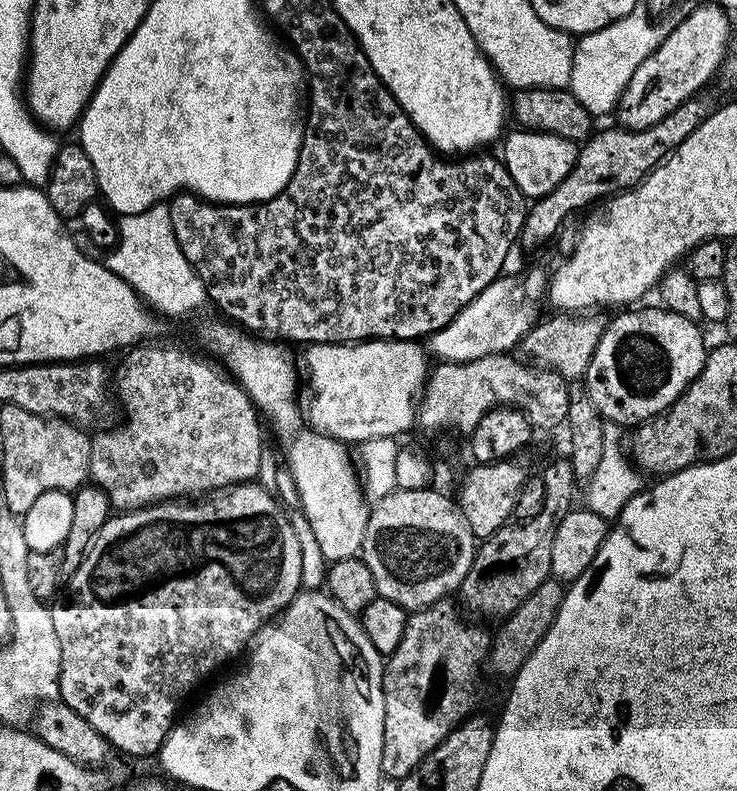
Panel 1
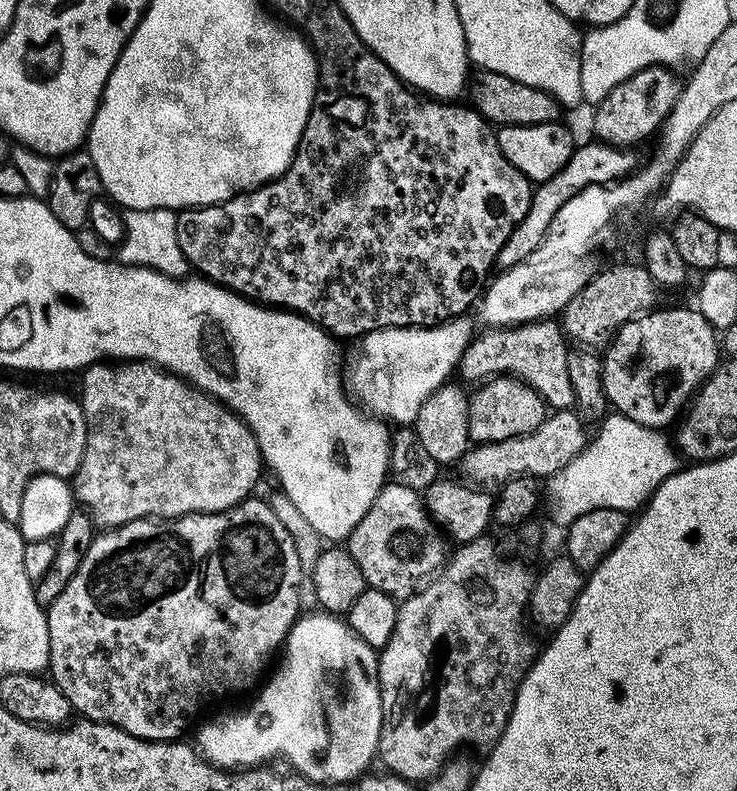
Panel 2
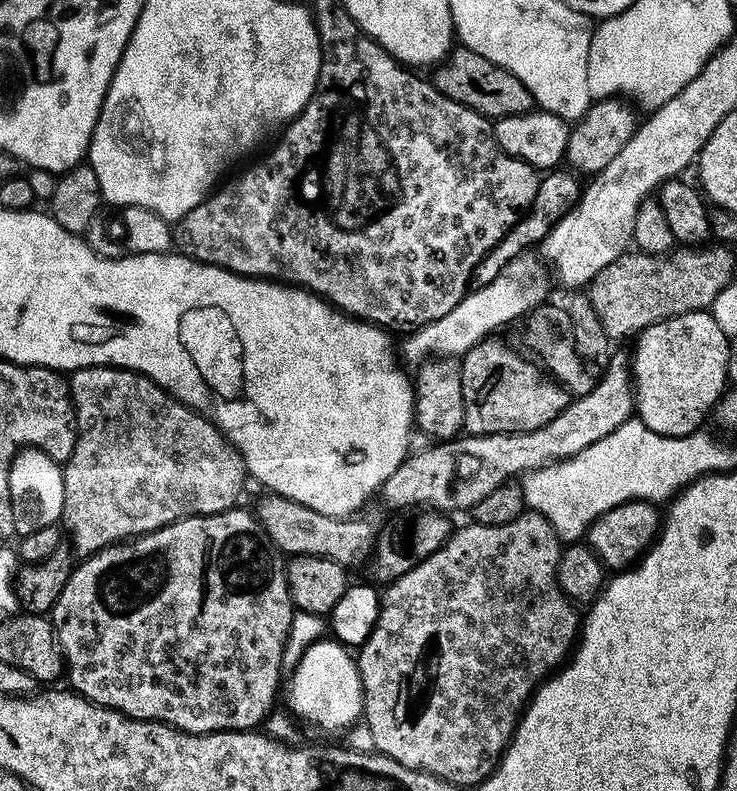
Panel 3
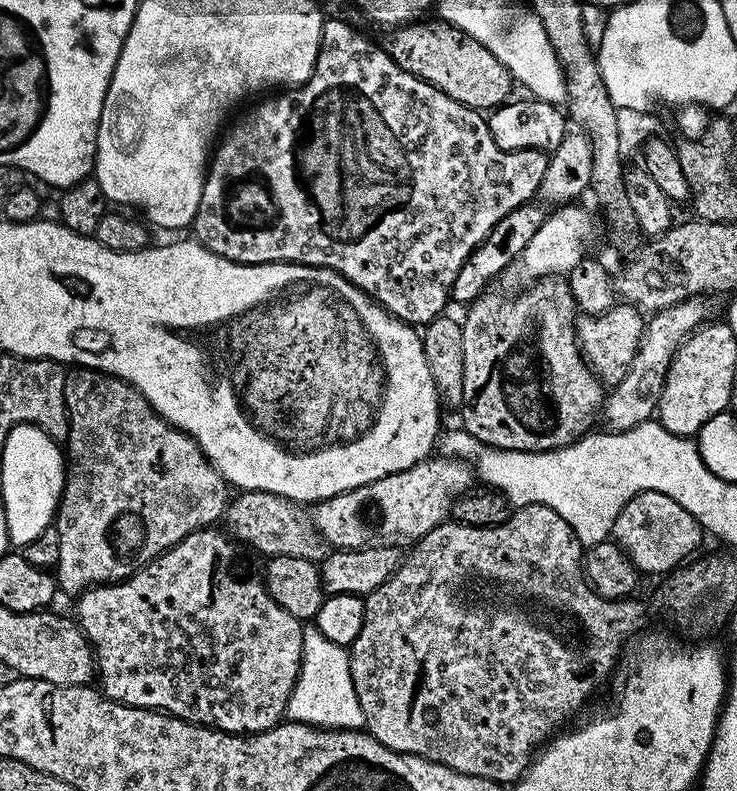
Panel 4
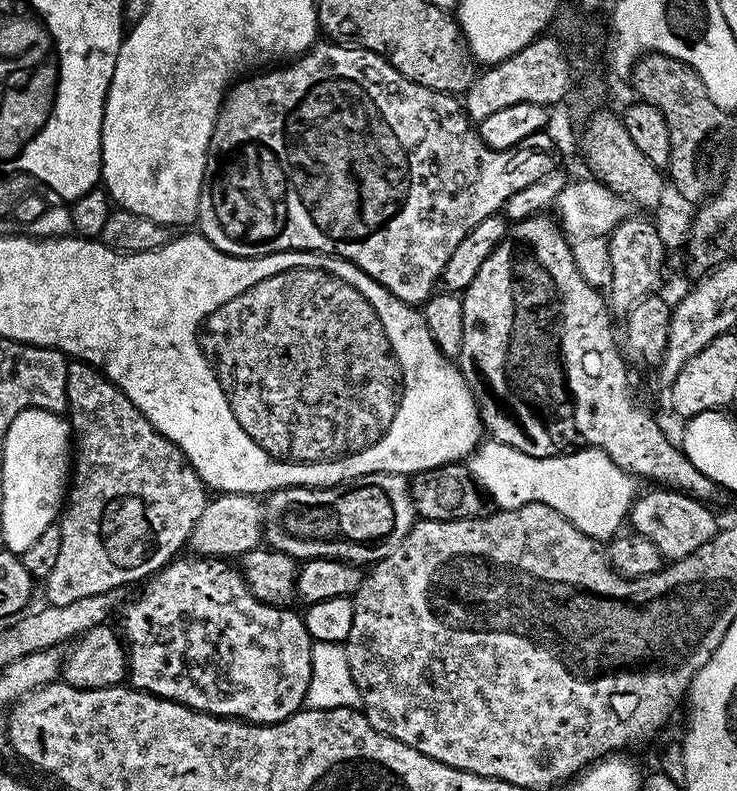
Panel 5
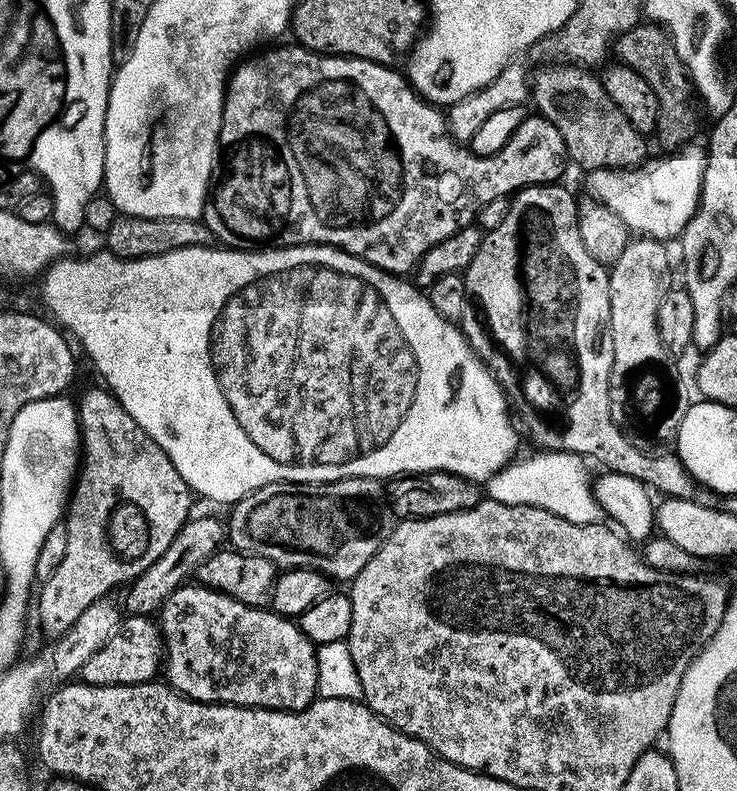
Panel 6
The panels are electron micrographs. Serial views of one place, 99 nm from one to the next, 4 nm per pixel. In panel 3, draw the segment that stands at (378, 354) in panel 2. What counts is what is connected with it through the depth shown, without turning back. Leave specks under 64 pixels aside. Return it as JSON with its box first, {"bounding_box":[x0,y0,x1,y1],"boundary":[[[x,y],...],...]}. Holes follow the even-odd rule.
{"bounding_box":[402,259,545,362],"boundary":[[[527,259],[512,260],[504,268],[504,272],[498,278],[494,278],[494,282],[490,282],[481,288],[473,287],[468,295],[462,298],[462,302],[458,302],[458,306],[454,306],[454,310],[450,310],[450,314],[442,314],[442,318],[438,318],[429,324],[422,324],[415,329],[404,340],[404,352],[402,348],[402,356],[408,360],[416,360],[415,362],[423,362],[435,356],[450,356],[453,358],[463,357],[465,352],[469,352],[475,344],[482,340],[489,339],[499,330],[503,324],[519,321],[528,315],[533,308],[540,307],[545,303],[544,284],[540,280],[536,280],[536,272],[532,268],[528,268]]]}

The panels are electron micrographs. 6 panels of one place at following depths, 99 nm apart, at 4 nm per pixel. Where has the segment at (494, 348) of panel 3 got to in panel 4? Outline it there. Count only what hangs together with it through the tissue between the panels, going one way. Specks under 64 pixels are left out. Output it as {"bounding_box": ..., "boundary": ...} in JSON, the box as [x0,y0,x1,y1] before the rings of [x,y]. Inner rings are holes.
{"bounding_box":[462,275,606,452],"boundary":[[[559,275],[541,276],[525,290],[521,296],[513,300],[496,300],[491,294],[479,296],[473,300],[467,309],[468,317],[463,317],[462,323],[462,398],[464,399],[462,411],[464,411],[463,431],[469,432],[476,440],[481,440],[490,448],[504,448],[508,452],[553,452],[555,448],[564,448],[567,444],[573,444],[593,427],[592,419],[597,419],[602,405],[606,399],[606,388],[592,374],[592,369],[584,362],[580,355],[580,346],[576,342],[576,317],[578,309],[574,298],[570,294],[570,286],[567,279]]]}

